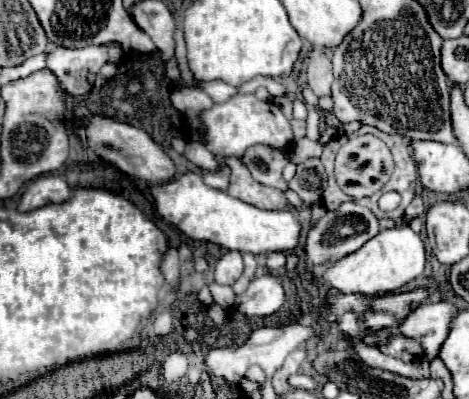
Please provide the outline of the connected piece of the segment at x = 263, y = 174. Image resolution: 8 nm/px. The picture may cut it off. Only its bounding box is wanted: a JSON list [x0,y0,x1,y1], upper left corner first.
[244,146,288,190]

